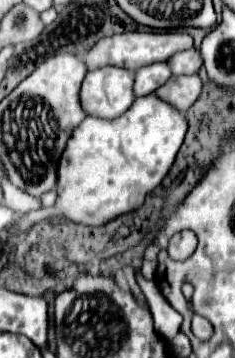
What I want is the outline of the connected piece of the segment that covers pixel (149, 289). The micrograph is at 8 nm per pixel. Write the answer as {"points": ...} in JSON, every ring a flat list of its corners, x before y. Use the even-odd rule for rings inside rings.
{"points":[[137,273,137,283,139,283,141,291,147,297,149,311,151,311,153,321,155,321,155,331,161,337,171,341,175,337,175,333,179,331,179,327,181,327,181,315,167,303,167,299,163,299,159,287,153,281,145,281,143,275]]}

